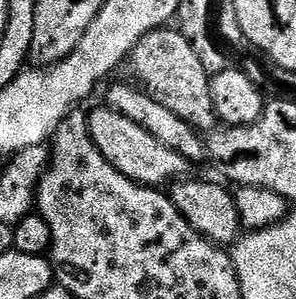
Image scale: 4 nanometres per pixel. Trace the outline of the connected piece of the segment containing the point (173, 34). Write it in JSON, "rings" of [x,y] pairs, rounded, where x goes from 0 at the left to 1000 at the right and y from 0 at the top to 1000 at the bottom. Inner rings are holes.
{"rings":[[[547,94],[497,107],[456,147],[443,184],[449,234],[480,291],[551,361],[578,361],[591,388],[649,415],[669,438],[703,441],[736,418],[733,368],[720,355],[713,321],[713,251],[686,227],[686,201],[672,201],[672,174],[611,114],[598,94]]]}

